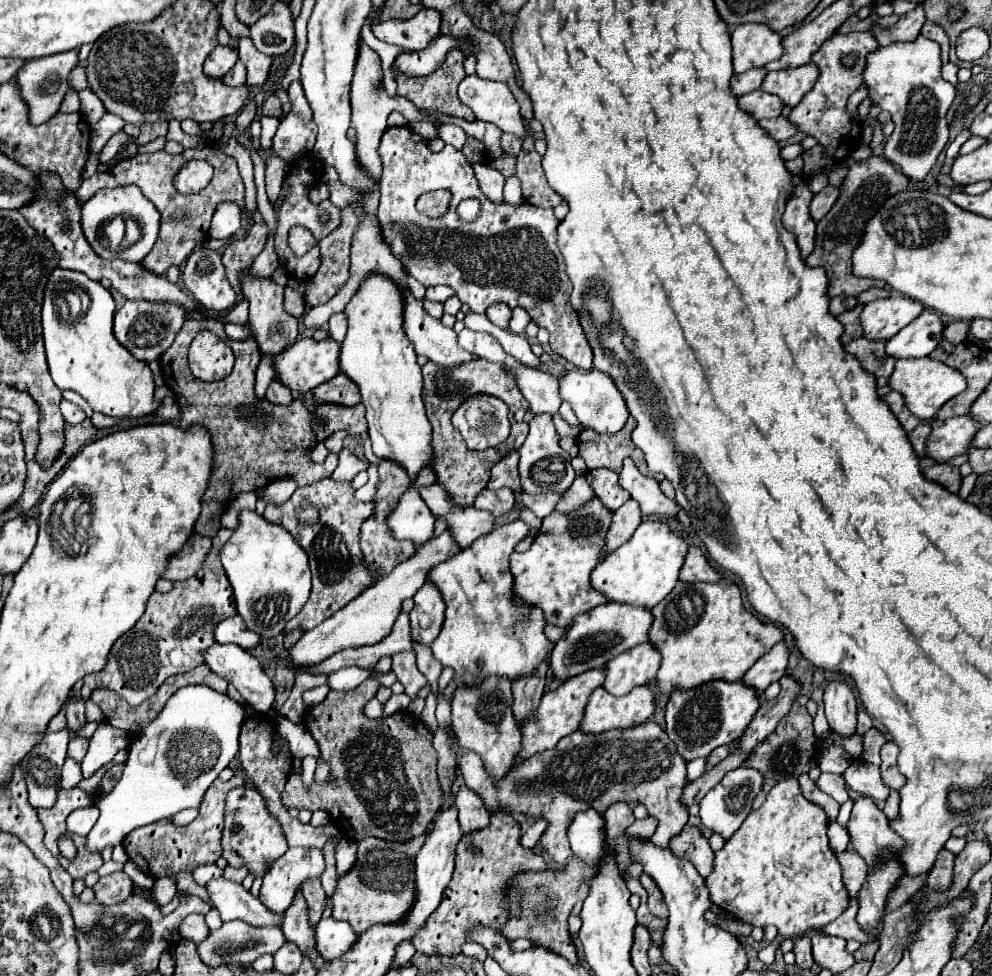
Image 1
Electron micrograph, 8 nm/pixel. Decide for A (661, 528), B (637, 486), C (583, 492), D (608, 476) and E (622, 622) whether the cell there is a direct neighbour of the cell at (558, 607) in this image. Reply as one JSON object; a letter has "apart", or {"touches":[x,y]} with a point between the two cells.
{"A":{"touches":[593,584]},"B":"apart","C":{"touches":[576,507]},"D":{"touches":[603,503]},"E":{"touches":[585,612]}}

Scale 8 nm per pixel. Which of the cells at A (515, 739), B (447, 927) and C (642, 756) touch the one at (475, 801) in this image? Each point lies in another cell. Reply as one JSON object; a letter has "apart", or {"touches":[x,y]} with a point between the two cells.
{"A":"apart","B":{"touches":[482,827]},"C":{"touches":[479,795]}}

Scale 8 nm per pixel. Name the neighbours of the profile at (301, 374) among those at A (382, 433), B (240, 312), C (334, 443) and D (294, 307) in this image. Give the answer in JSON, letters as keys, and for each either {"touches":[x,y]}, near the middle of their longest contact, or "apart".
{"A":{"touches":[338,359]},"B":"apart","C":"apart","D":"apart"}

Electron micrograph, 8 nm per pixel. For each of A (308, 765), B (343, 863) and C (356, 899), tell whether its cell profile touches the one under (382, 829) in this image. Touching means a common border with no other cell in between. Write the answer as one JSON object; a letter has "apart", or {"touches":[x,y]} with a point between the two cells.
{"A":{"touches":[303,781]},"B":{"touches":[349,838]},"C":{"touches":[391,841]}}

